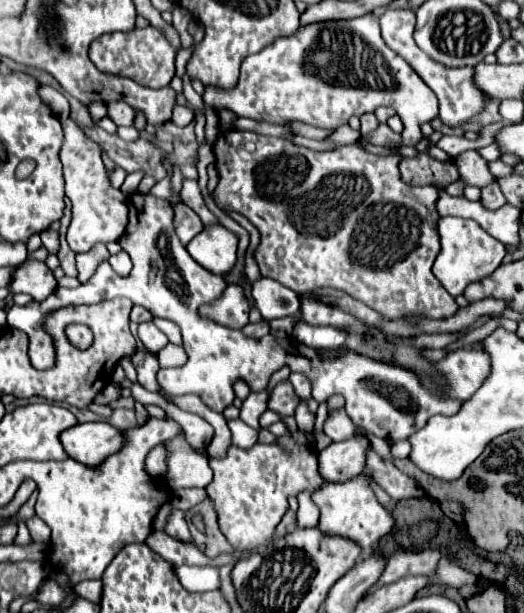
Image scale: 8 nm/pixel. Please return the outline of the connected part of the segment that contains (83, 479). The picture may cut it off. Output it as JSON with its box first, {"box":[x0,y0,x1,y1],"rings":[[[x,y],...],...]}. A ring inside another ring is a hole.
{"box":[30,418,182,584],"rings":[[[150,418],[144,426],[126,430],[126,448],[102,468],[86,468],[76,460],[48,460],[30,462],[30,478],[38,484],[36,514],[52,530],[54,550],[50,554],[50,564],[66,572],[72,584],[84,578],[102,578],[102,572],[112,562],[112,558],[132,542],[144,542],[152,528],[152,518],[156,508],[166,502],[166,494],[154,488],[152,478],[144,470],[144,456],[166,436],[174,436],[182,428],[174,420],[154,420]]]}

